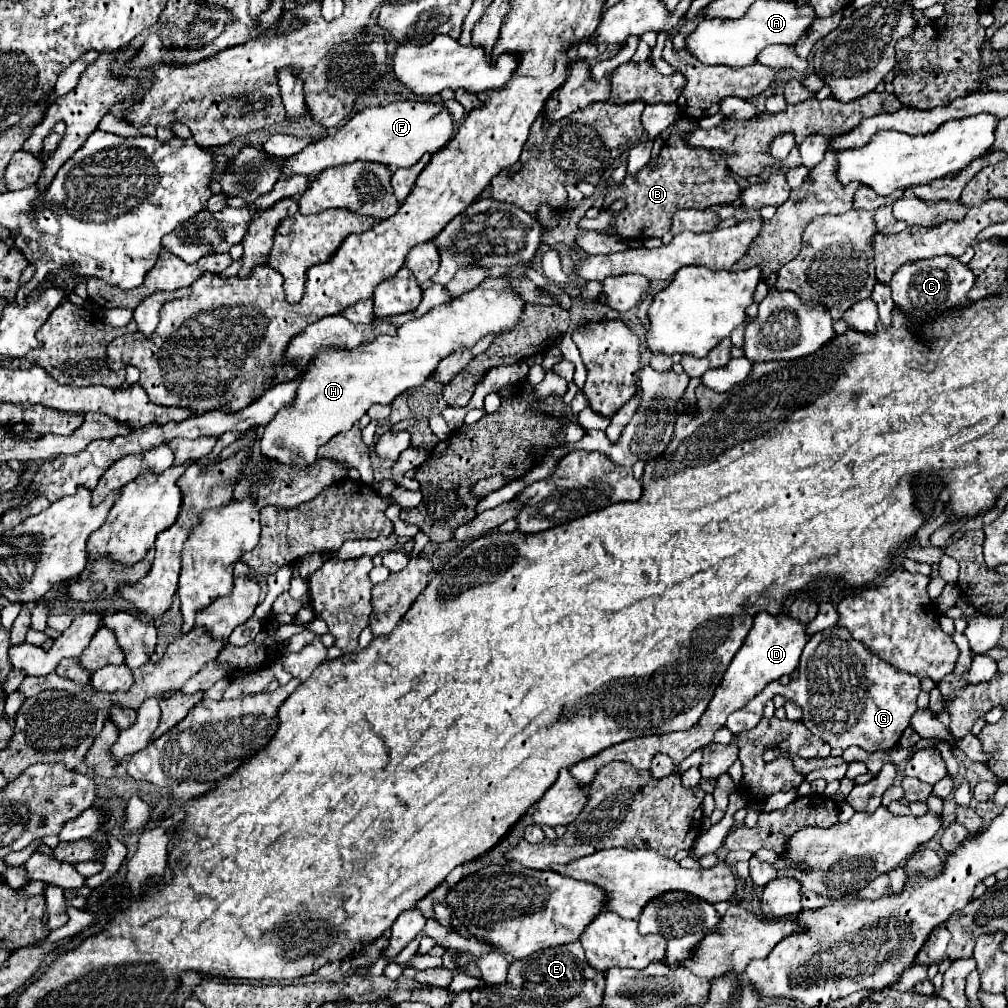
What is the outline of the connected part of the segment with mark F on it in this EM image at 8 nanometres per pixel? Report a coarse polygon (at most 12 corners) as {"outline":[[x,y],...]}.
{"outline":[[406,99],[352,115],[282,177],[356,159],[410,167],[452,137],[450,111]]}

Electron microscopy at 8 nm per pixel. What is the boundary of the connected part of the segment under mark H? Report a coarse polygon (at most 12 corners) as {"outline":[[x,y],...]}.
{"outline":[[534,267],[346,353],[324,349],[262,455],[312,465],[370,405],[420,387],[450,353],[522,323]]}

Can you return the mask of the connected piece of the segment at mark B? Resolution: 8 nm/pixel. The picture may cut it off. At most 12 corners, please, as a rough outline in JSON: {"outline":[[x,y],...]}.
{"outline":[[676,121],[656,169],[608,181],[604,207],[580,219],[630,239],[662,237],[680,209],[732,205],[726,151],[694,147]]}

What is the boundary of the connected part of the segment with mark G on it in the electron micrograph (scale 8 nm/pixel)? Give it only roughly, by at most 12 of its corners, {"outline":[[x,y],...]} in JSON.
{"outline":[[834,625],[800,673],[728,717],[758,725],[776,693],[830,747],[888,751],[916,713],[920,679]]}

